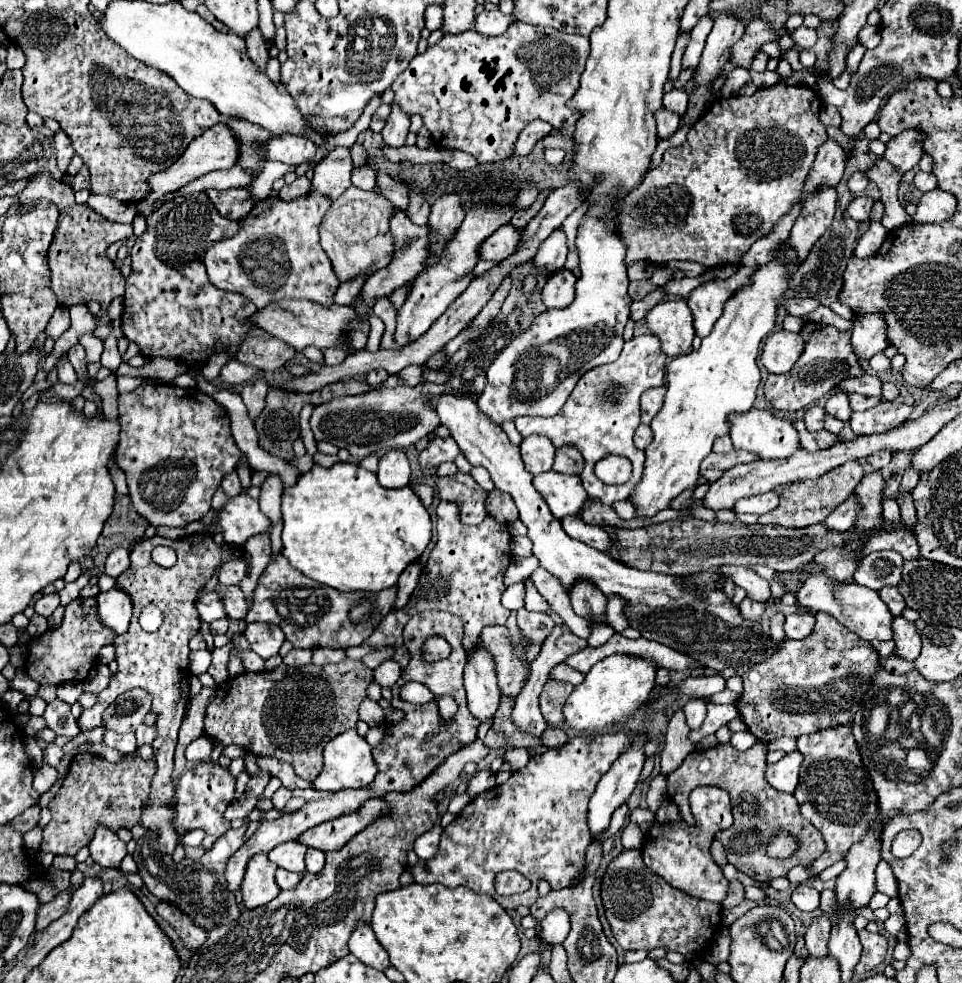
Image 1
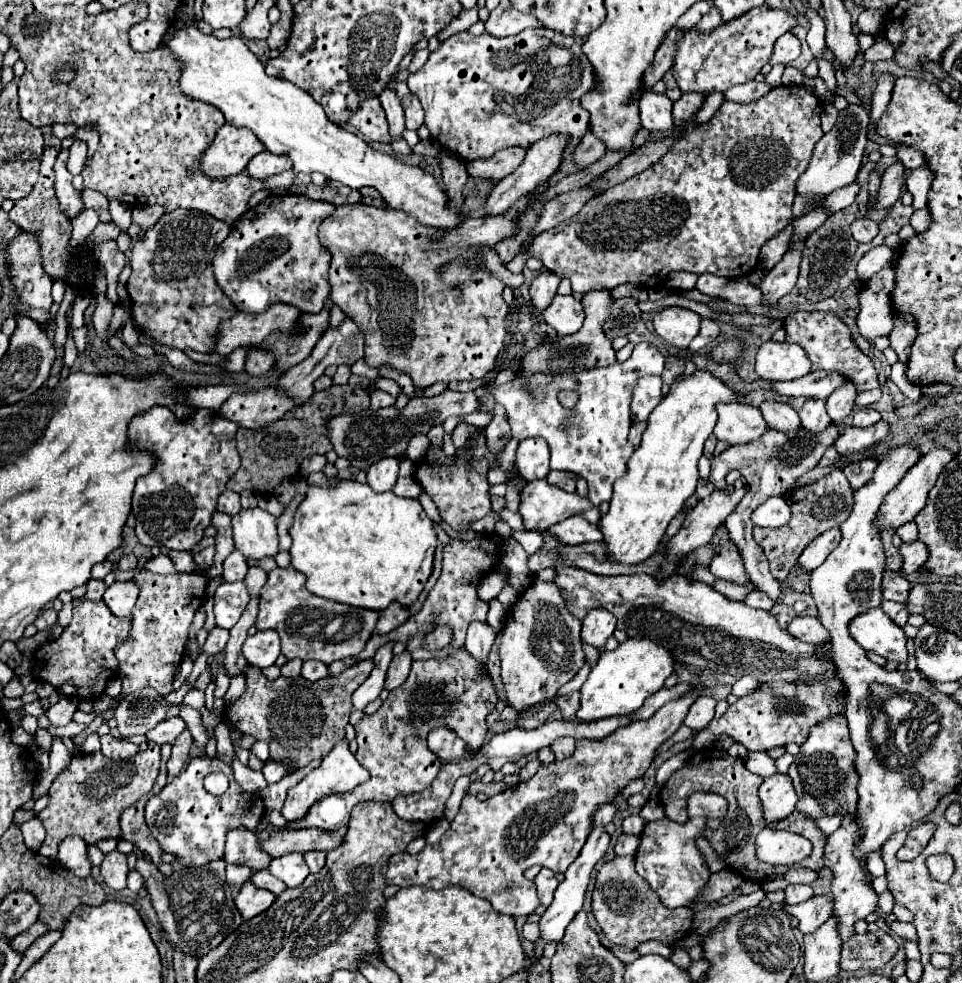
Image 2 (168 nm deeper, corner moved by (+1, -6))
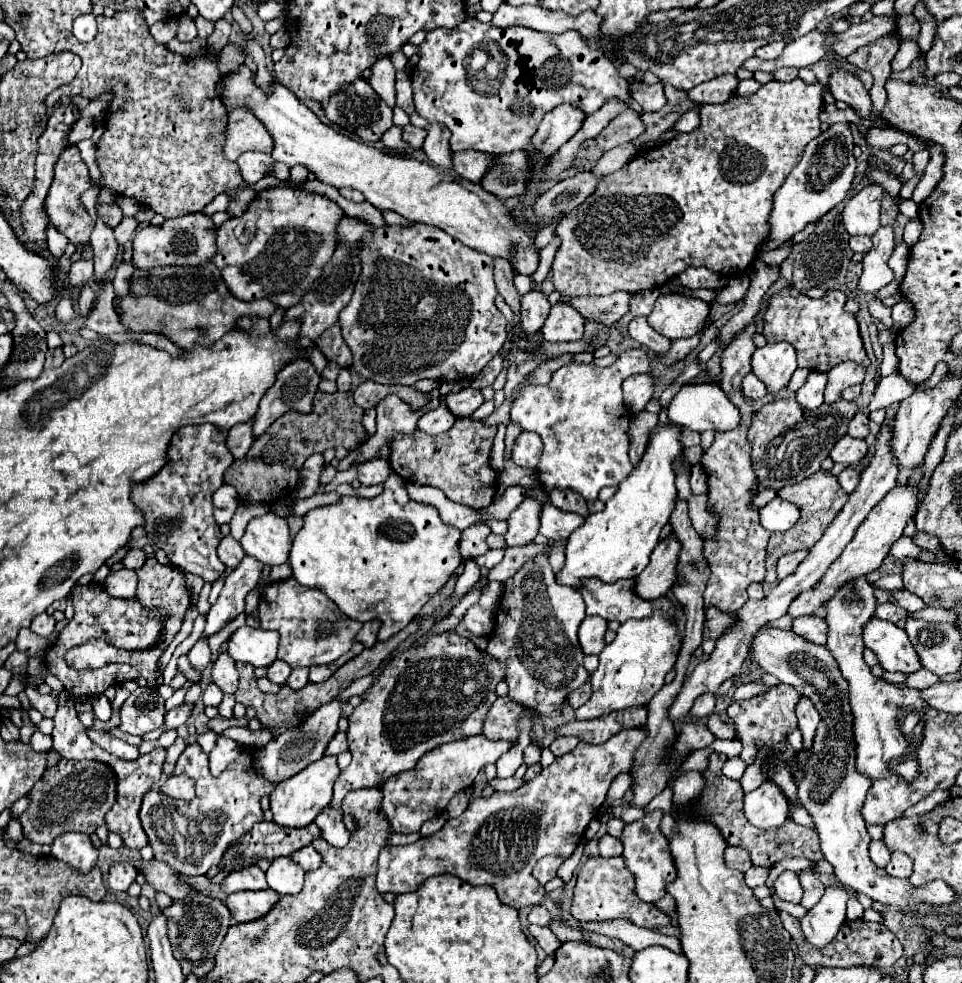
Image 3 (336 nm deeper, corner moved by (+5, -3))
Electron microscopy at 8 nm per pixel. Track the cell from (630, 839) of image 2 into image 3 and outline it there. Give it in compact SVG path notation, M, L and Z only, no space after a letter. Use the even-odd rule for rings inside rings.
M604 834L600 838L600 856L602 858L612 858L612 856L622 856L624 844L620 838L614 838L610 834Z

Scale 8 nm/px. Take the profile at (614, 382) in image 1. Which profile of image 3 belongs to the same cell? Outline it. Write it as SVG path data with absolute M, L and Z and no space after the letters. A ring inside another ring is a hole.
M630 348L620 354L620 358L608 366L598 368L594 364L566 364L552 374L550 384L540 386L532 382L524 382L518 390L518 396L510 408L510 422L518 424L522 430L530 430L540 434L544 442L542 460L538 464L538 480L544 488L572 488L584 496L584 500L596 500L598 492L604 486L616 486L628 472L632 470L632 462L628 458L628 424L630 414L622 402L622 382L638 372L648 372L650 354L644 348Z

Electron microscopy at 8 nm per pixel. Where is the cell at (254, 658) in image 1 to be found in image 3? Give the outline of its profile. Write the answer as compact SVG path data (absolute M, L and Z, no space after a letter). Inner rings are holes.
M210 682L210 684L206 686L204 694L202 694L202 702L204 702L206 706L218 706L222 698L224 698L224 692L222 692L214 682Z

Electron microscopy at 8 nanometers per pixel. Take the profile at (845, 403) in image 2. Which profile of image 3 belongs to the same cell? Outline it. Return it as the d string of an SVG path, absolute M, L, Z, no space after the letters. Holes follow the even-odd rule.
M844 362L838 364L836 368L832 368L828 372L828 384L826 384L826 392L824 392L824 402L826 404L834 404L836 400L842 398L842 390L846 390L852 384L862 384L866 370L860 368L858 364L852 362Z

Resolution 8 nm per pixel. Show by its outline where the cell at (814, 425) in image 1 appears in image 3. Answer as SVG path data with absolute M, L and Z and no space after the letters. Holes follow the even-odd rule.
M812 372L806 380L806 384L796 392L796 402L804 412L814 412L816 408L822 406L822 394L826 386L826 374Z

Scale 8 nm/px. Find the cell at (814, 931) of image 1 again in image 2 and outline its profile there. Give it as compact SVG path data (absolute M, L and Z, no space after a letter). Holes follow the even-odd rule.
M814 895L800 905L786 905L786 911L800 921L798 929L802 933L814 933L828 919L828 915L832 915L832 899L824 895Z

